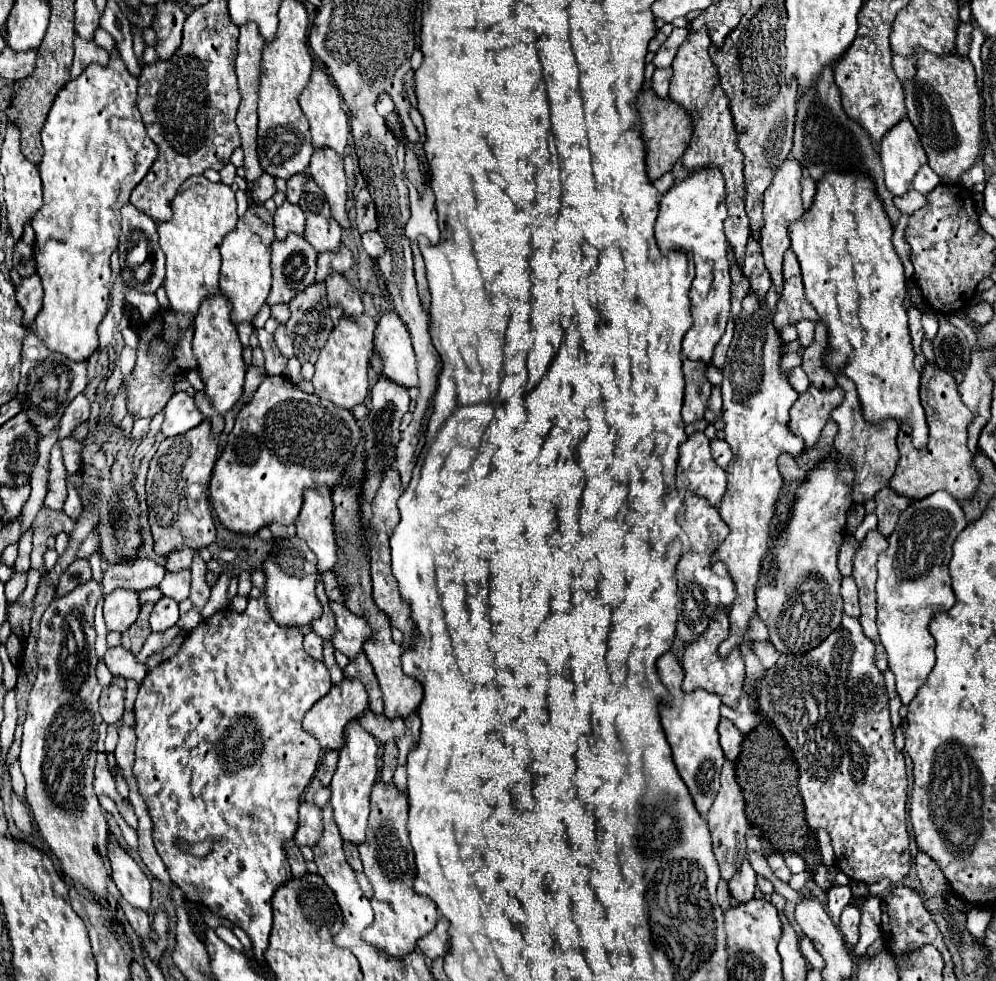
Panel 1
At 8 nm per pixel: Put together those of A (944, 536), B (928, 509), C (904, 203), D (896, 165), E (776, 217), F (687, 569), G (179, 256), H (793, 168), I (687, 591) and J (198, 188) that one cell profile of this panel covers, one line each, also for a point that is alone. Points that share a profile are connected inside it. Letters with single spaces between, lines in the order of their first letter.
A B
C
D
E H
F I
G J

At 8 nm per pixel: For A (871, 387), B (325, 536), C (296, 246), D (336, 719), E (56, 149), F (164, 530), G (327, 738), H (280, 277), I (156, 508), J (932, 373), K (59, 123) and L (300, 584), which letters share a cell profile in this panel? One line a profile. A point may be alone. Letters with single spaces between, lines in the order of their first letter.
A
B
C H
D G
E K
F I
J
L

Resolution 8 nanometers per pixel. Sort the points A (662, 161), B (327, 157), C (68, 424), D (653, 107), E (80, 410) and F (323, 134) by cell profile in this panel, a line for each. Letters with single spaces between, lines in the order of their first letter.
A D
B
C E
F

